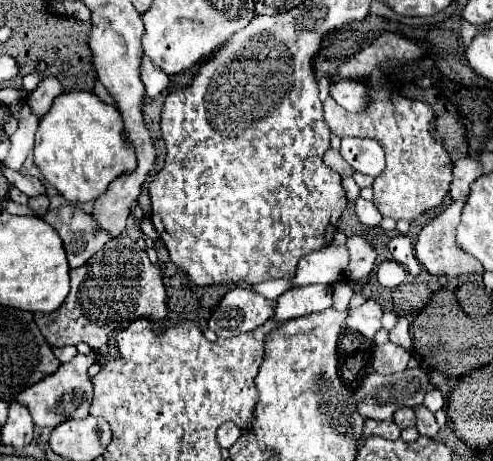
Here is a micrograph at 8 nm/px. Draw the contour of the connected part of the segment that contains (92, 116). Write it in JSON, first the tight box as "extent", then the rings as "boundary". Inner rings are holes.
{"extent":[34,91,136,203],"boundary":[[[72,91],[72,93],[58,95],[54,99],[54,105],[48,111],[48,115],[40,121],[38,133],[36,133],[34,163],[40,167],[42,175],[48,179],[48,183],[54,189],[58,189],[58,193],[66,201],[86,203],[86,201],[98,199],[98,195],[102,195],[114,179],[128,175],[136,169],[136,151],[132,147],[126,147],[122,117],[112,105],[106,105],[94,93]]]}

